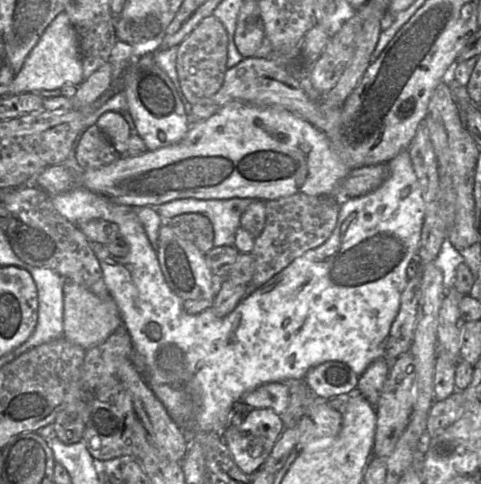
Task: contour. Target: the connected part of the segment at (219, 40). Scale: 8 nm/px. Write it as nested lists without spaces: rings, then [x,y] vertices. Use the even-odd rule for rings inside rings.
[[[207,16],[178,45],[176,71],[181,90],[193,105],[214,95],[223,82],[227,60],[227,33],[222,23],[214,16]]]

